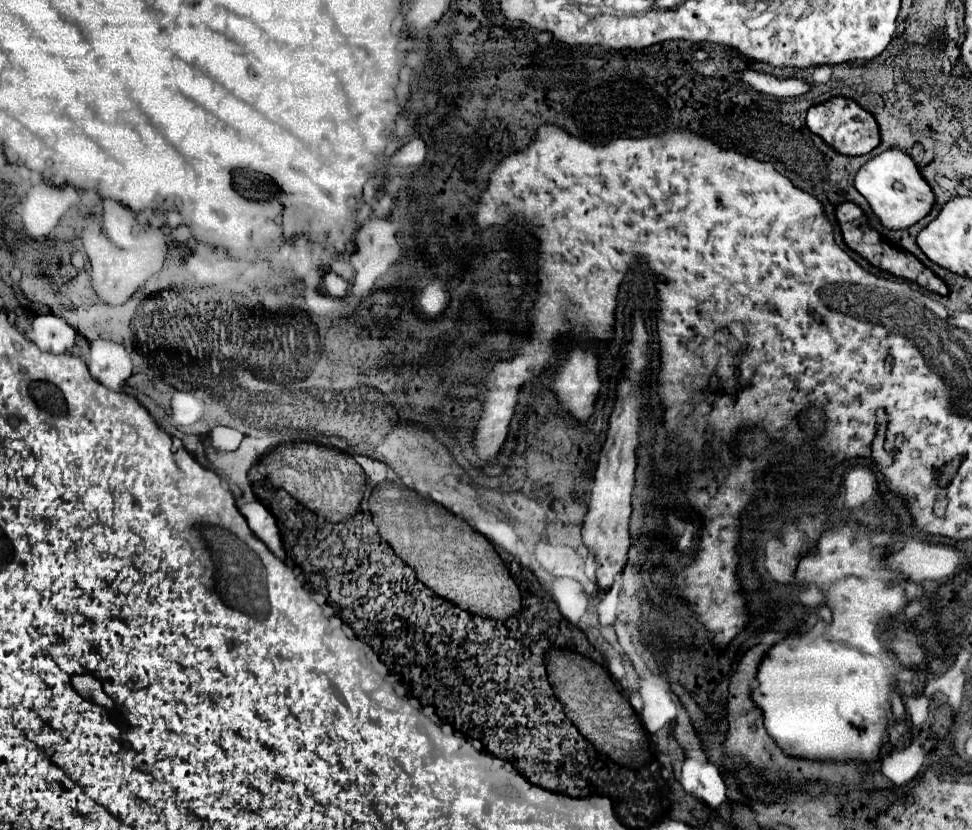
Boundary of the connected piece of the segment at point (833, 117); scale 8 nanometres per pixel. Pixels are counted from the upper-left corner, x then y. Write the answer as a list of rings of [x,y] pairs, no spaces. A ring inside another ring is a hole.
[[[831,98],[825,104],[813,106],[807,112],[807,126],[809,130],[813,130],[813,134],[821,136],[833,150],[845,156],[869,154],[875,146],[879,146],[879,126],[875,118],[849,98]]]

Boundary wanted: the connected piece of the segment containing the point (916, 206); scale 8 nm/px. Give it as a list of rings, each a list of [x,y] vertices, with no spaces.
[[[899,148],[885,150],[883,154],[869,160],[855,176],[855,188],[865,196],[877,218],[887,226],[889,230],[907,230],[915,226],[919,220],[923,220],[935,204],[935,194],[927,180],[921,176],[919,168],[911,160],[909,154],[905,154]]]

